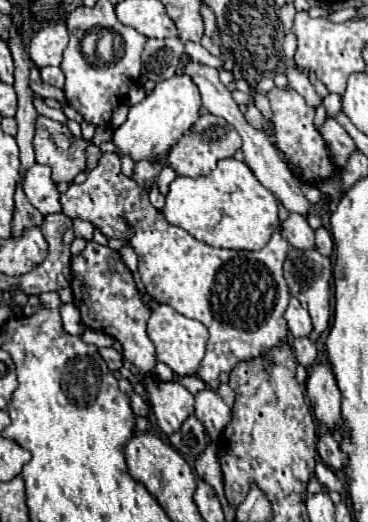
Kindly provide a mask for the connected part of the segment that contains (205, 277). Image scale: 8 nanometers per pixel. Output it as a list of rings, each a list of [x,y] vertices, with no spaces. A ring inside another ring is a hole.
[[[103,153],[97,167],[81,185],[69,185],[67,193],[61,195],[61,207],[69,219],[89,221],[107,239],[127,237],[125,229],[129,227],[127,243],[139,257],[141,283],[147,293],[159,303],[167,303],[179,313],[199,319],[209,329],[207,351],[197,377],[211,389],[227,383],[229,371],[239,361],[259,357],[287,337],[283,313],[289,303],[289,289],[283,277],[283,261],[289,243],[279,231],[273,231],[271,241],[259,251],[209,247],[181,227],[169,225],[163,213],[151,205],[149,193],[121,173],[121,159],[115,153]]]

